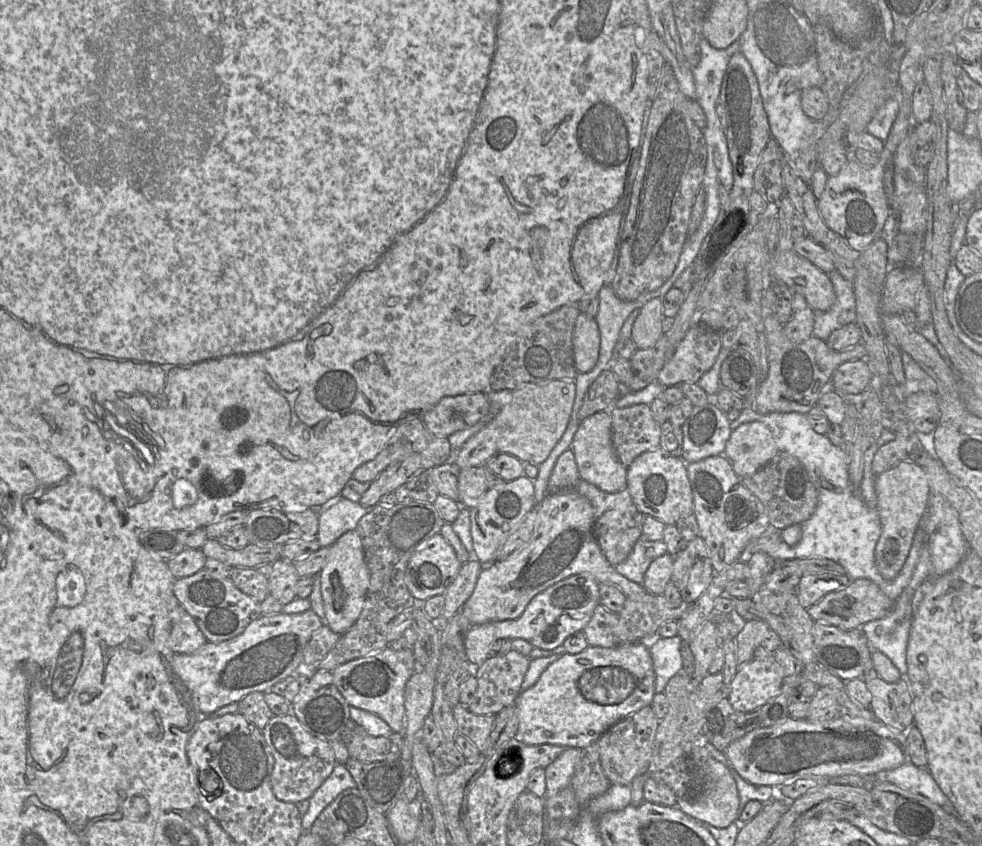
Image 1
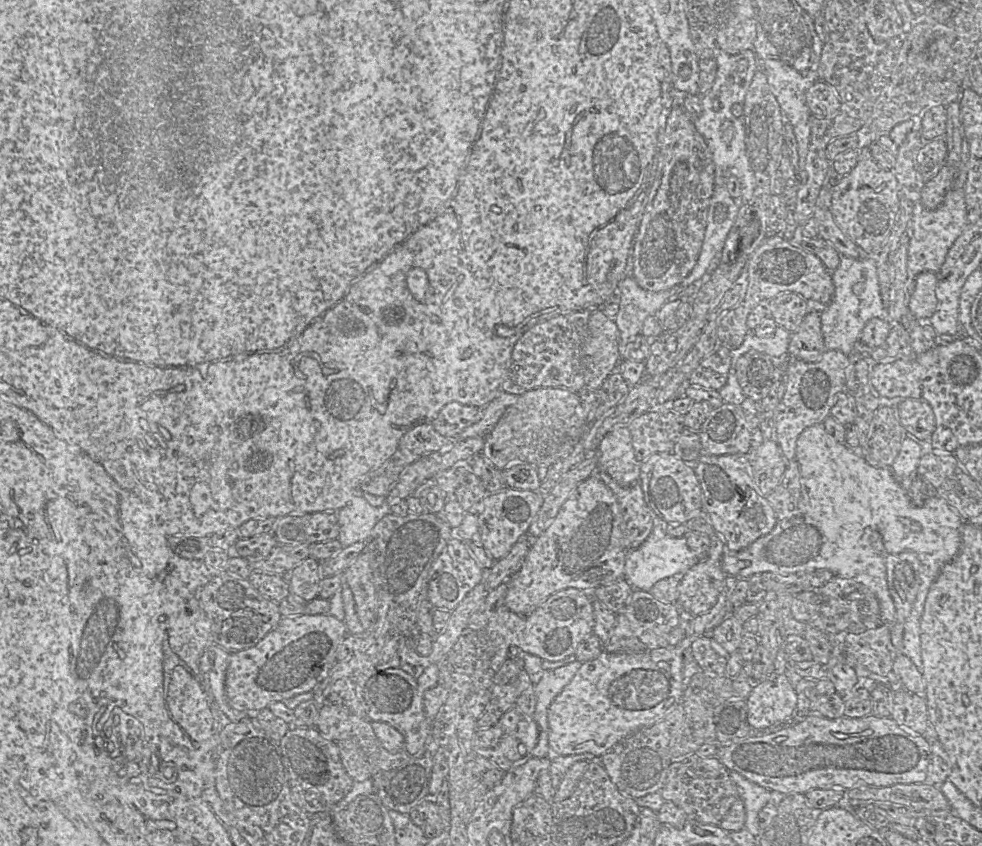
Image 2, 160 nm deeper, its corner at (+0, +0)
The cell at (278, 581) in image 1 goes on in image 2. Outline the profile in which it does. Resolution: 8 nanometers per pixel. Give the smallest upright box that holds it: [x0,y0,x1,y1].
[286,558,323,602]

